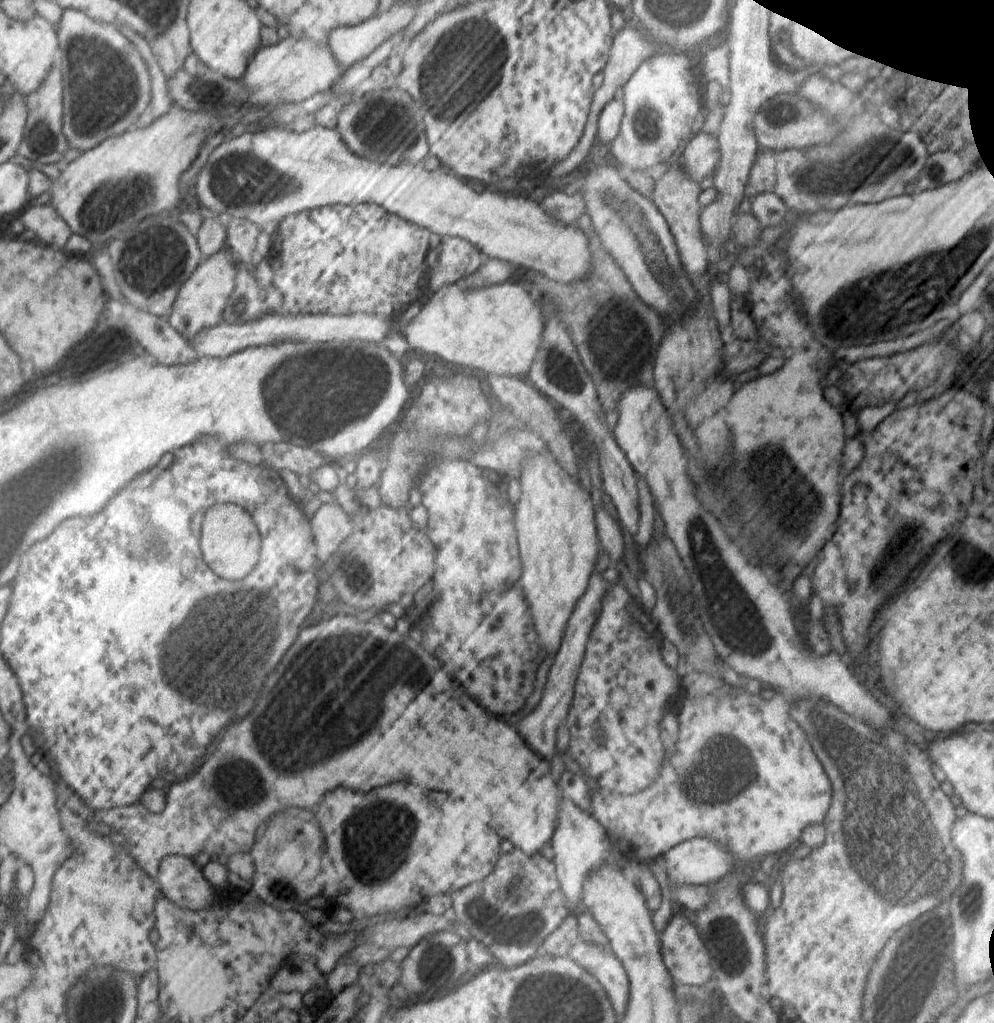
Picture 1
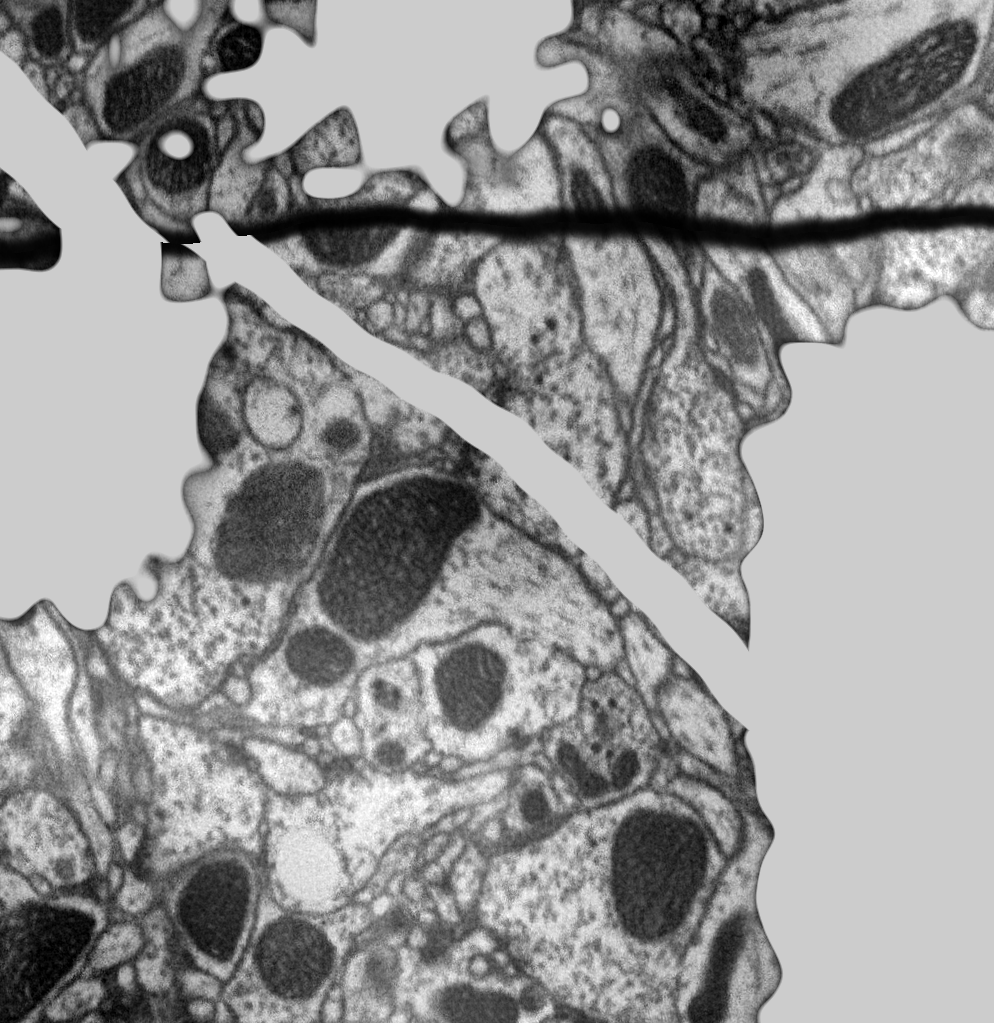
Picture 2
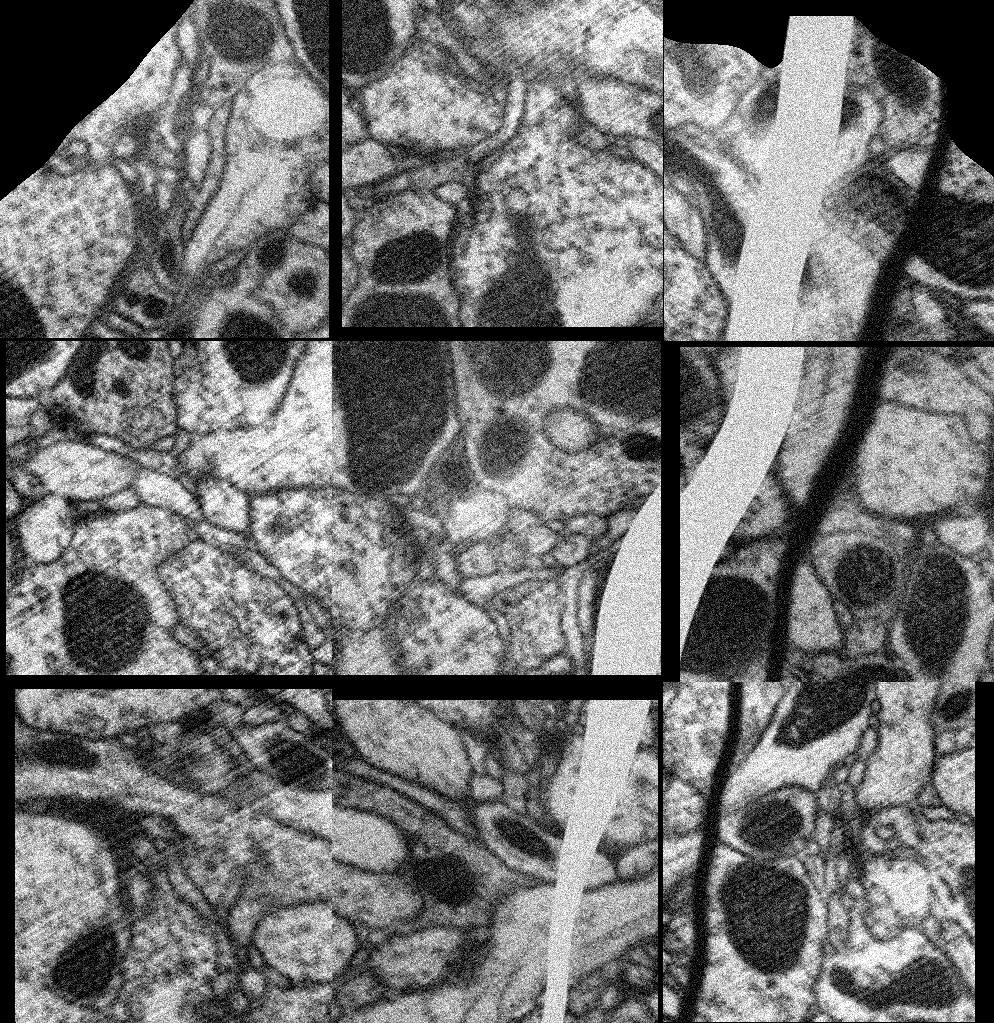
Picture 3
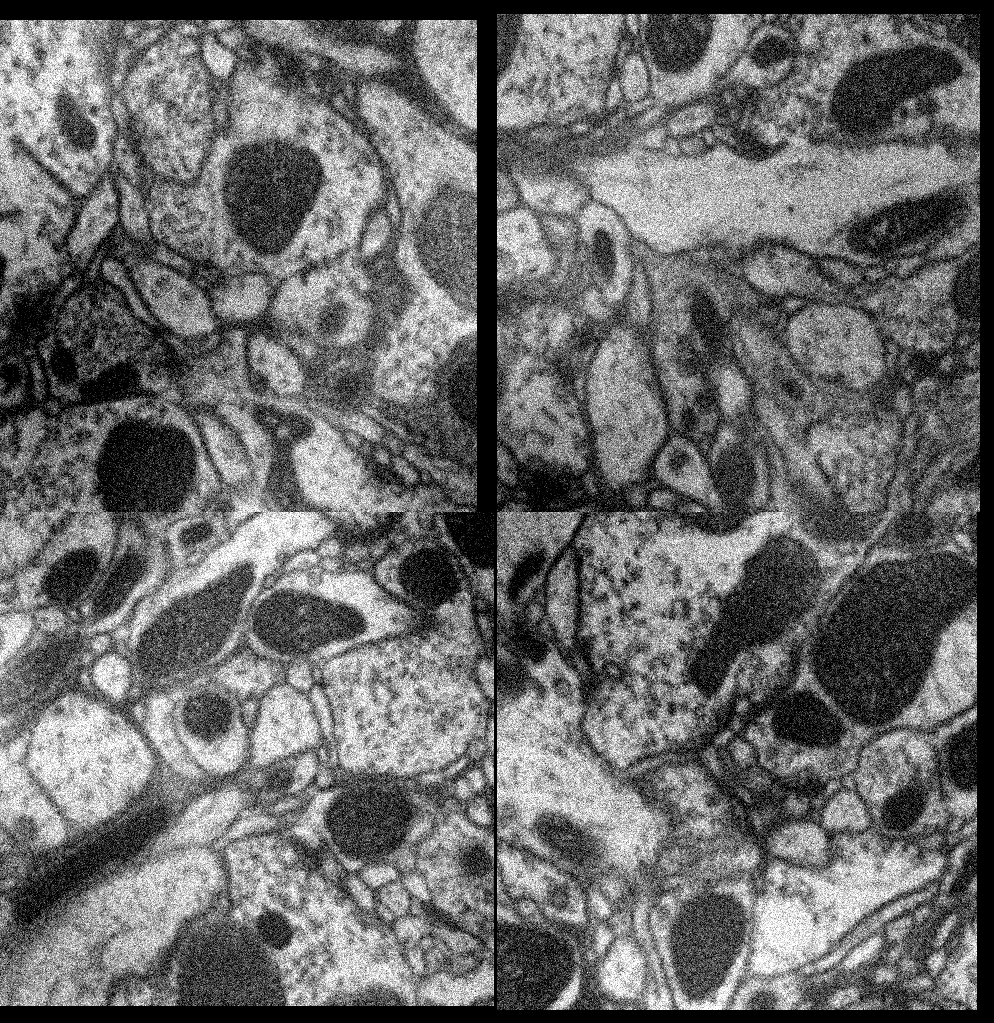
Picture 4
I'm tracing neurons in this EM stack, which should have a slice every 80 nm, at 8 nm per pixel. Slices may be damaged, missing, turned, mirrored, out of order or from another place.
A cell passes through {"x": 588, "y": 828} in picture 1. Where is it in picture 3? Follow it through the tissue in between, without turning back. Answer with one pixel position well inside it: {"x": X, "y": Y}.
{"x": 167, "y": 492}

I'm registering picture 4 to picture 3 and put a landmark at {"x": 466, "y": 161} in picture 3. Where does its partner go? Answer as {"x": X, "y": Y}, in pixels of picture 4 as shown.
{"x": 709, "y": 760}

